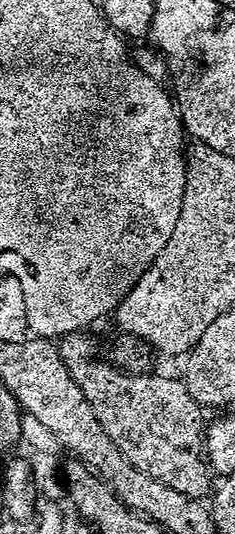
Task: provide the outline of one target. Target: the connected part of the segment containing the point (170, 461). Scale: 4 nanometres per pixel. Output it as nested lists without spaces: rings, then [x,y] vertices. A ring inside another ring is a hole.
[[[88,331],[68,332],[60,337],[59,347],[63,366],[75,378],[79,390],[95,410],[99,426],[107,430],[111,442],[143,474],[163,482],[179,494],[194,498],[210,495],[211,469],[203,451],[202,405],[185,385],[184,379],[156,374],[133,376],[116,368],[108,359],[97,357],[97,348]]]

